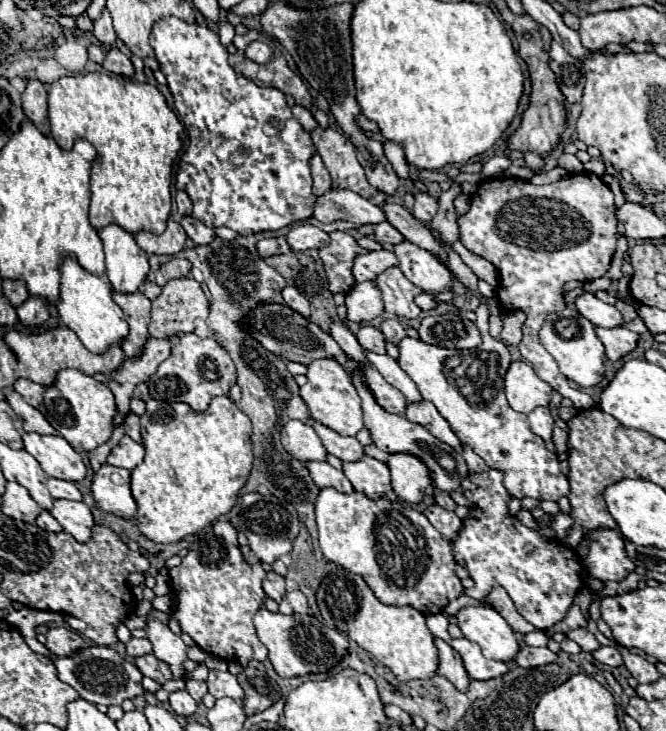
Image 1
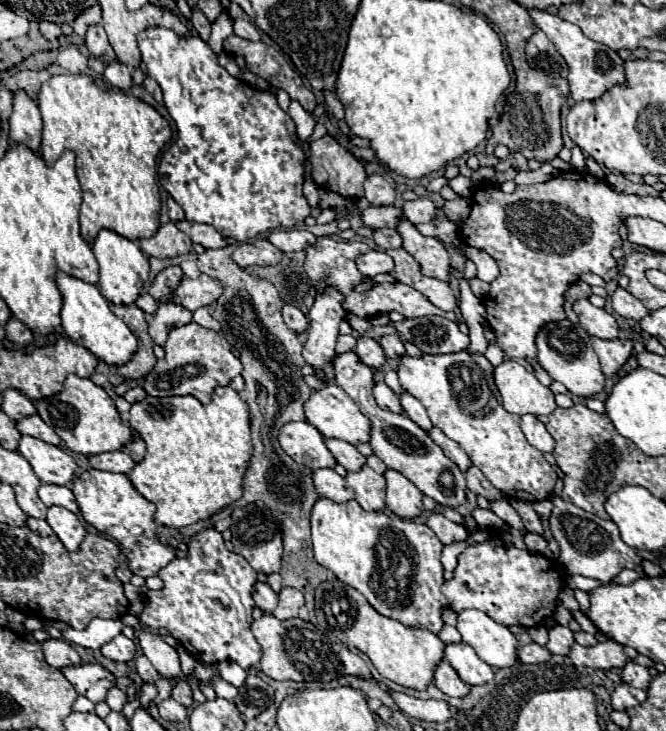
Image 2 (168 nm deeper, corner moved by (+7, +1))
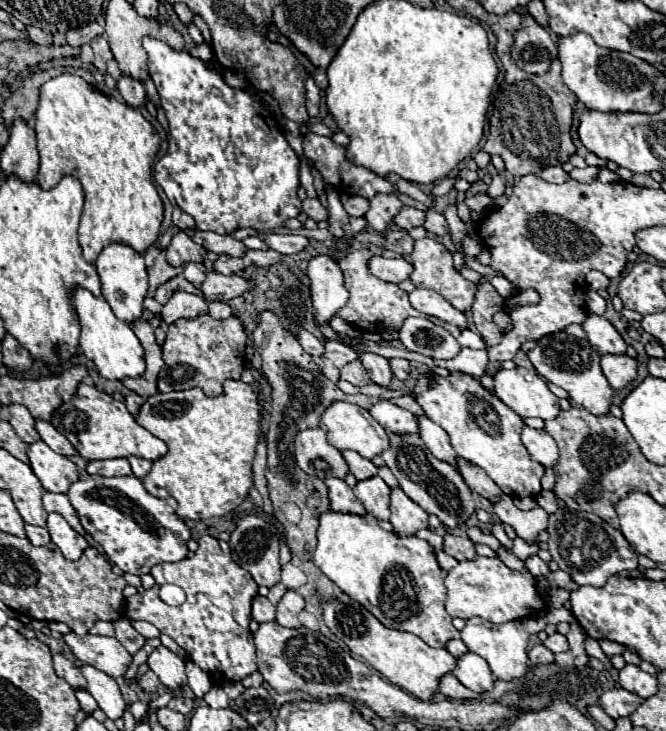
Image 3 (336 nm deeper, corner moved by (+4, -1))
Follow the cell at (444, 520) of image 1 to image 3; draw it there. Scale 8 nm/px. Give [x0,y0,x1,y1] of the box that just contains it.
[444,533,476,561]

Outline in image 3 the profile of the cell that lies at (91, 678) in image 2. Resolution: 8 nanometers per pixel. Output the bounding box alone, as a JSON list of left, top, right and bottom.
[76,691,98,713]

